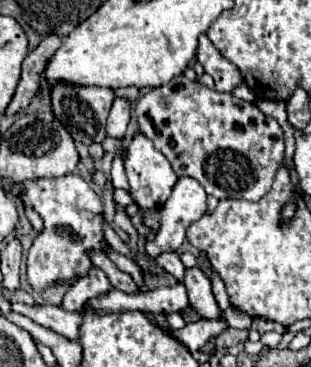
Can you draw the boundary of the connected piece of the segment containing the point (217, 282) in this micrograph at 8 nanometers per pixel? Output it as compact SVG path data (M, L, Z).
M201 253L201 255L203 255L203 259L205 259L205 263L207 263L209 271L211 271L211 281L213 281L213 295L215 295L215 301L217 301L219 309L221 309L221 311L225 311L225 309L231 305L231 303L229 303L229 297L227 297L227 293L225 293L225 285L223 285L223 281L221 281L219 273L211 267L211 263L209 263L207 255L205 255L205 253Z

